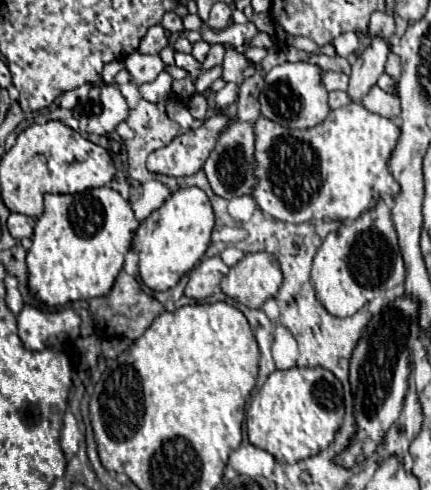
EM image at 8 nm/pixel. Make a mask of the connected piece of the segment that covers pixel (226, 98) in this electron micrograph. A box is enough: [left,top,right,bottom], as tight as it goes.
[215,83,237,111]

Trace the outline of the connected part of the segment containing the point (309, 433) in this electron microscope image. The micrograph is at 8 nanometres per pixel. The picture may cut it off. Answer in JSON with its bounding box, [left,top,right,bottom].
[247,367,345,463]

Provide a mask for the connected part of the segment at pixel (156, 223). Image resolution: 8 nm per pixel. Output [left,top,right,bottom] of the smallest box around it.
[131,187,215,291]

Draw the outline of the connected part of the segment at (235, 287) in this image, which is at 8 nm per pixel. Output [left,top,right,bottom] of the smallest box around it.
[221,253,281,309]

